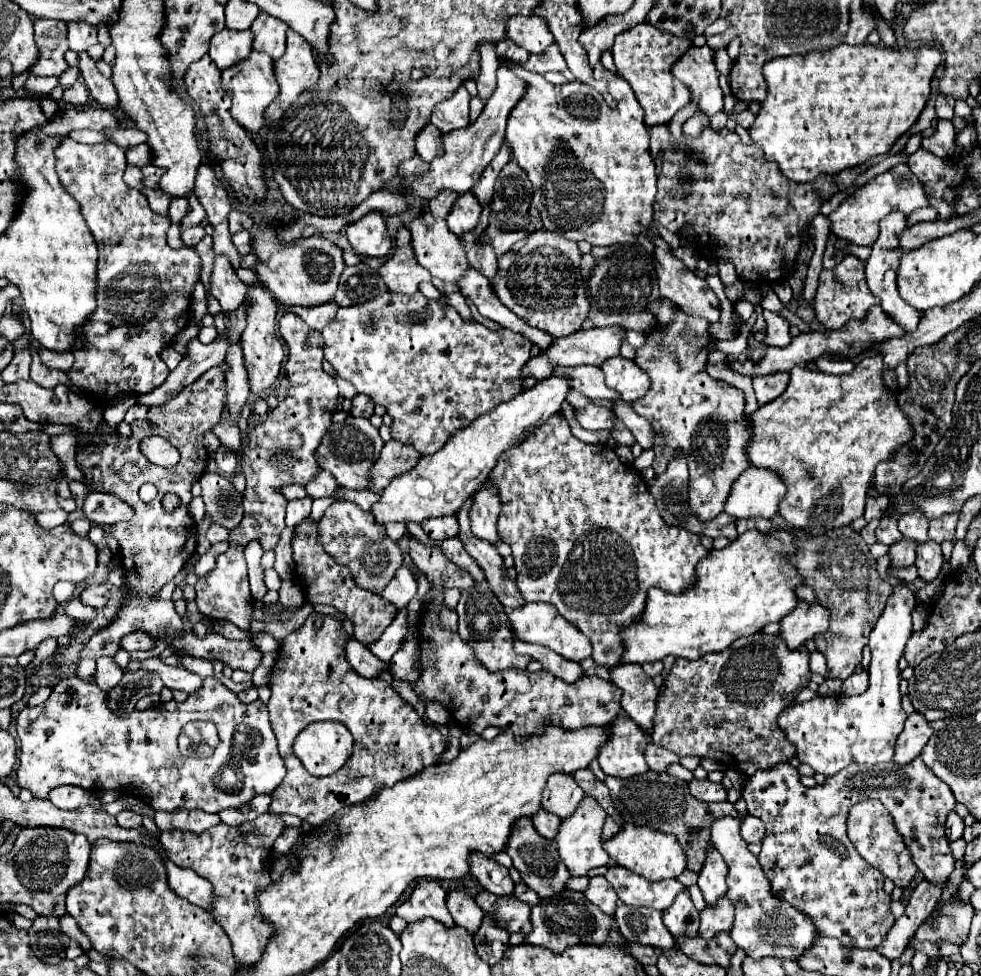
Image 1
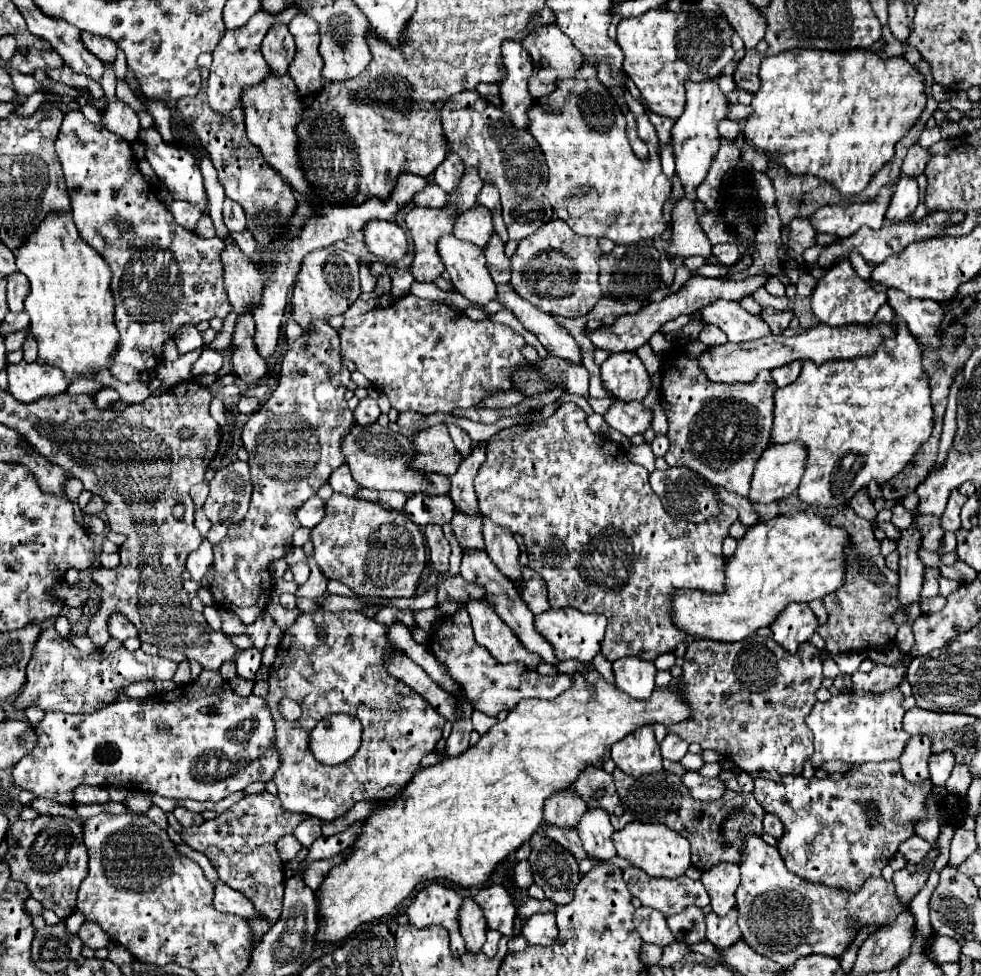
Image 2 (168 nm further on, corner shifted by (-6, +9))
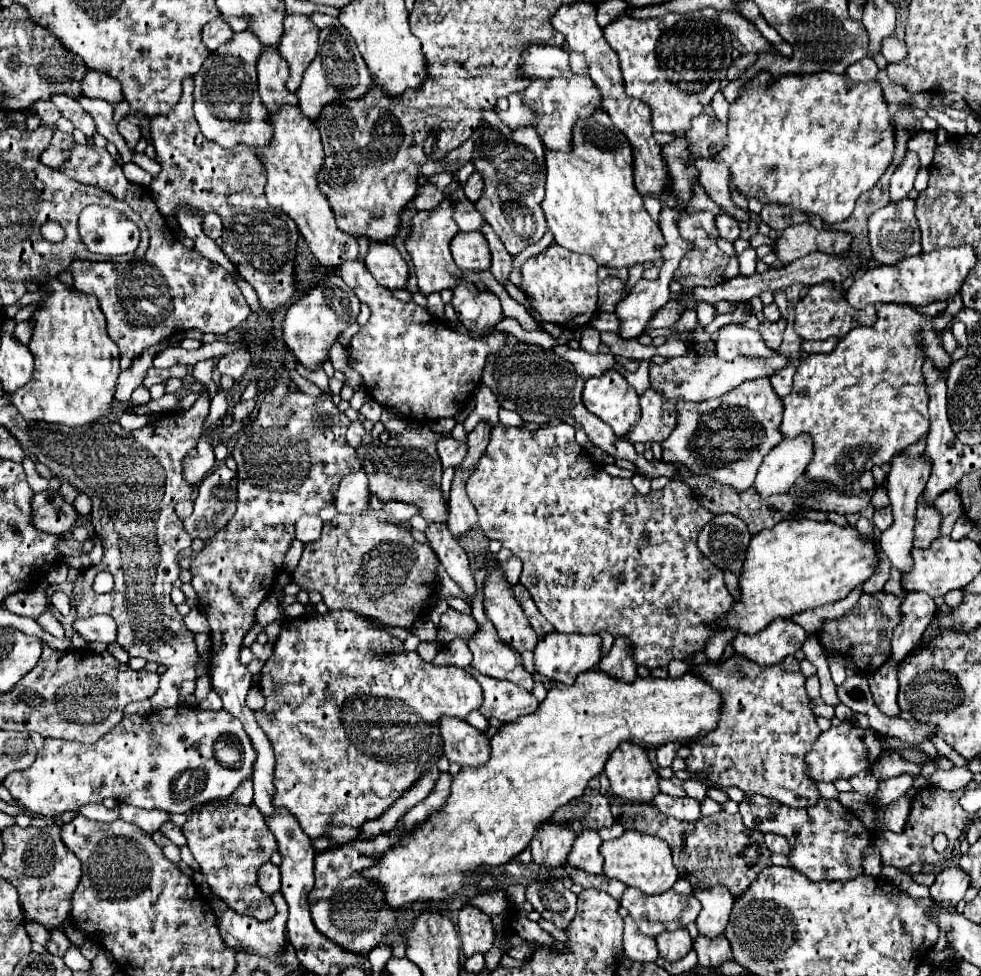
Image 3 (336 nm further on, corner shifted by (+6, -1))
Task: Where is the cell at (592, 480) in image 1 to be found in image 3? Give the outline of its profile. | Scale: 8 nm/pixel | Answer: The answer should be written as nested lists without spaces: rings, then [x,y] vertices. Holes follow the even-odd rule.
[[[560,423],[560,425],[550,425],[546,429],[536,429],[536,431],[528,431],[524,427],[496,425],[492,429],[492,437],[490,437],[488,447],[478,461],[476,471],[468,479],[466,491],[468,491],[468,497],[472,499],[472,503],[478,511],[478,523],[480,523],[482,531],[486,533],[486,537],[502,541],[504,547],[508,547],[518,559],[522,559],[524,569],[522,569],[522,575],[520,575],[520,583],[530,591],[530,595],[532,595],[536,607],[540,609],[540,613],[560,633],[600,633],[600,631],[608,631],[614,637],[628,635],[630,643],[634,645],[634,659],[636,659],[638,665],[646,665],[650,669],[668,667],[668,663],[672,659],[686,661],[686,659],[694,657],[696,653],[702,653],[706,649],[706,641],[716,633],[714,623],[718,619],[726,617],[726,613],[736,603],[734,597],[728,593],[728,589],[724,585],[724,573],[720,569],[716,569],[698,551],[698,545],[696,545],[698,533],[706,523],[712,521],[714,515],[708,509],[704,509],[692,497],[692,491],[688,489],[688,485],[684,485],[682,481],[670,481],[668,487],[662,489],[662,491],[650,491],[648,495],[640,495],[632,487],[630,479],[610,477],[608,473],[604,473],[602,465],[592,463],[588,451],[576,443],[572,425]]]

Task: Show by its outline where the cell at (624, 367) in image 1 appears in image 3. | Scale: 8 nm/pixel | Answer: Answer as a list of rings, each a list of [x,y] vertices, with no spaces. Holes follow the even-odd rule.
[[[614,369],[588,379],[582,401],[590,413],[612,427],[616,437],[626,437],[630,427],[640,421],[638,395]]]

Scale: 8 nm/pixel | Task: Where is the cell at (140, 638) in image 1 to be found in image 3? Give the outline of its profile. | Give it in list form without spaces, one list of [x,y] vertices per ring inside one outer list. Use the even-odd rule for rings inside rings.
[[[94,615],[88,619],[76,619],[72,623],[74,633],[84,637],[86,641],[114,643],[116,641],[116,623],[110,615]]]

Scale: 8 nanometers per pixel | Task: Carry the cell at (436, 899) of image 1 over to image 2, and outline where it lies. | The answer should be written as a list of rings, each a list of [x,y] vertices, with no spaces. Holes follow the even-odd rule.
[[[430,883],[428,887],[420,889],[412,903],[406,909],[410,923],[416,927],[426,925],[442,925],[450,931],[450,947],[454,953],[464,953],[464,939],[458,929],[458,907],[462,903],[462,895],[456,893],[452,887],[442,883]]]

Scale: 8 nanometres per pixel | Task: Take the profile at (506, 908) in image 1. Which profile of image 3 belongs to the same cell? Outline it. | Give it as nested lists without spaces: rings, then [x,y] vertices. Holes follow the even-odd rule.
[[[472,905],[460,909],[458,933],[462,939],[464,957],[472,957],[474,953],[486,953],[494,945],[494,929],[490,917]]]

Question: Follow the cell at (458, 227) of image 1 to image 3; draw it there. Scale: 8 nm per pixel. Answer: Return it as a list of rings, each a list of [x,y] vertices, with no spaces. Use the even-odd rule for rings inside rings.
[[[458,233],[452,239],[452,257],[462,271],[484,271],[490,267],[490,249],[482,233]]]

